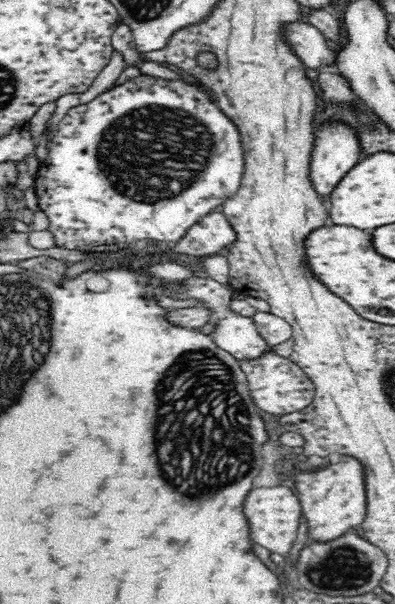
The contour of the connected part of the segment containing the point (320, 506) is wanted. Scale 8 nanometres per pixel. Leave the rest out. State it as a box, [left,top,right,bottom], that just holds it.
[293,456,367,541]

